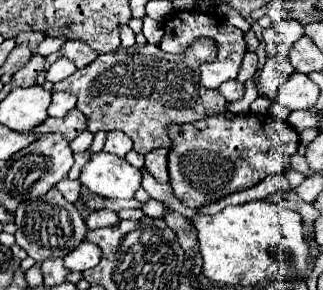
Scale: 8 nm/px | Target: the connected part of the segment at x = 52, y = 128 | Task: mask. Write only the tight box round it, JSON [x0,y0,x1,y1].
[36,110,86,140]

